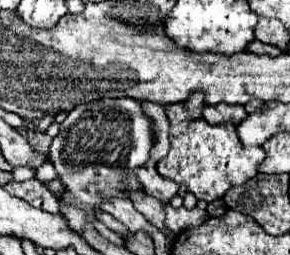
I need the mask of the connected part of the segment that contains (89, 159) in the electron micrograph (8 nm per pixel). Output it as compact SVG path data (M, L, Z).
M106 98L106 100L96 100L96 102L76 106L66 116L66 120L60 124L60 134L52 140L52 146L48 152L52 158L52 164L58 172L58 178L66 184L66 192L60 194L60 198L64 198L70 204L76 204L78 208L86 210L88 214L94 214L94 208L100 208L102 198L112 198L112 196L124 198L126 194L122 194L122 186L142 190L134 170L146 164L152 144L154 144L152 122L142 114L138 100Z

